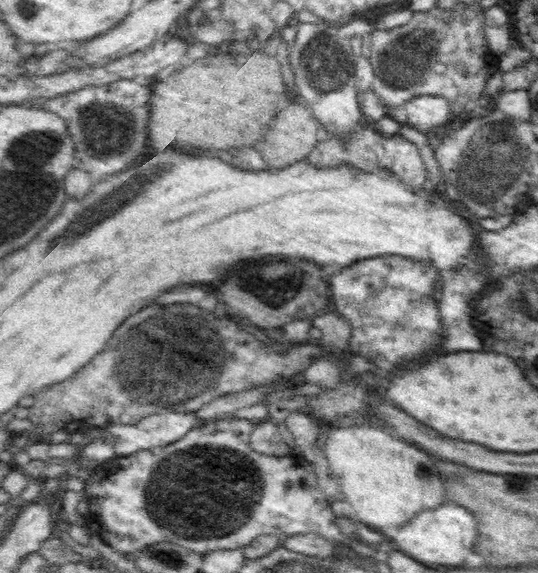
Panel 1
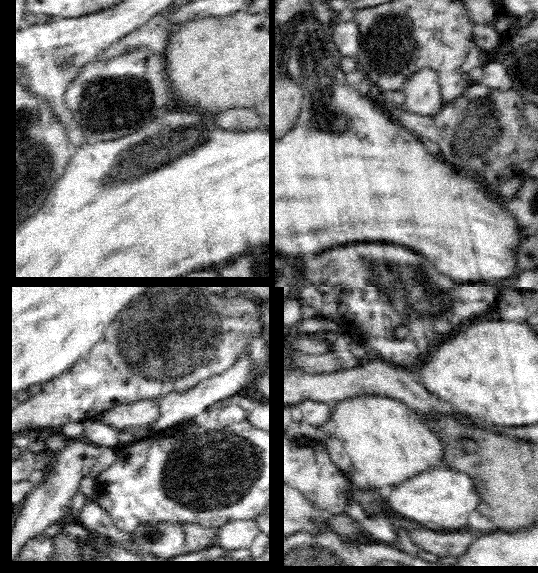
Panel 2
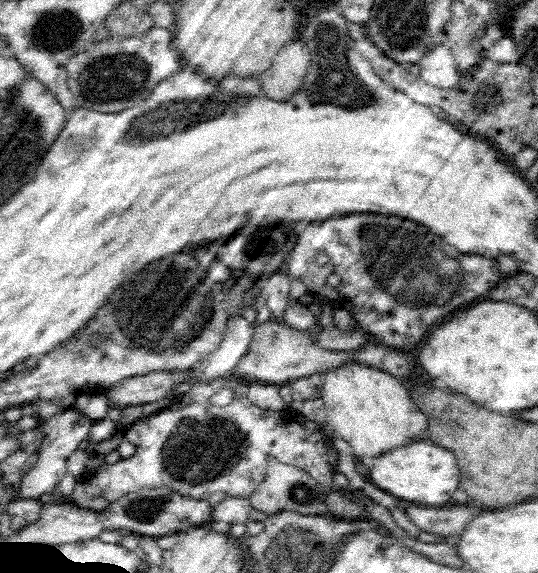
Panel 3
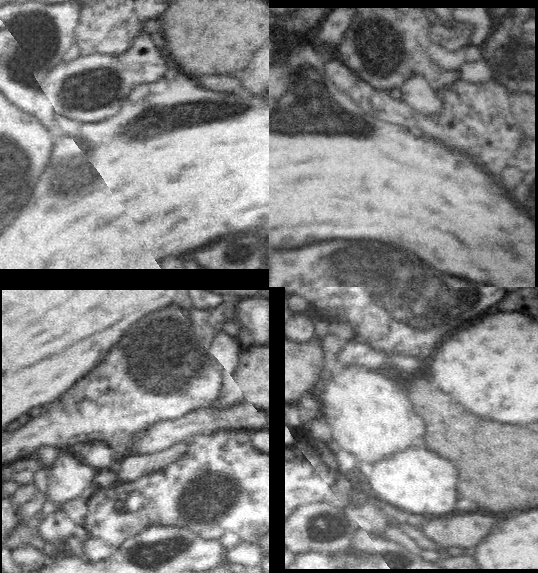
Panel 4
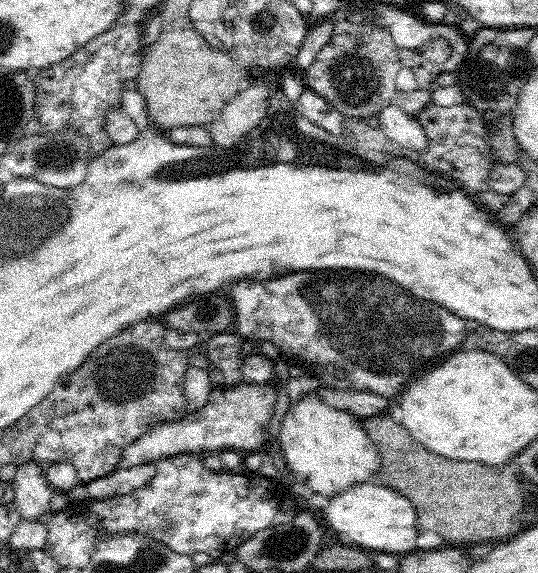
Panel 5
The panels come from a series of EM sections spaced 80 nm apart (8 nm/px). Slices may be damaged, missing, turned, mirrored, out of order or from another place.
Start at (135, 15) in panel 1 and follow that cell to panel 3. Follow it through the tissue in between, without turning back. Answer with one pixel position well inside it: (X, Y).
(45, 31)

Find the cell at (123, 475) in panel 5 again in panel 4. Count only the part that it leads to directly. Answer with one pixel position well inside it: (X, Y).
(133, 466)

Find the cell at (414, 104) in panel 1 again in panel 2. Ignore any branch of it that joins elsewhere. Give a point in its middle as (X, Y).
(422, 92)

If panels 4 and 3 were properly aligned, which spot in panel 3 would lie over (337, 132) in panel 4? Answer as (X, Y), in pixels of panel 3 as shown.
(362, 105)

